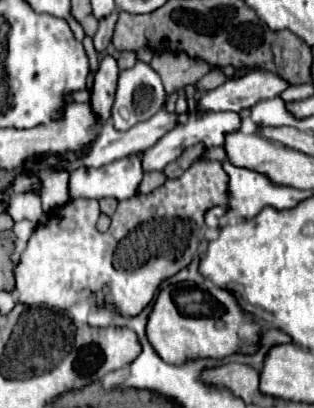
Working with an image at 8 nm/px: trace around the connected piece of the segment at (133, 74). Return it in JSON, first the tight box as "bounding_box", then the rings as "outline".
{"bounding_box":[111,62,165,132],"outline":[[[137,62],[133,68],[121,70],[119,72],[117,94],[115,94],[115,104],[111,108],[115,128],[123,132],[123,130],[129,130],[131,126],[135,126],[137,122],[143,122],[143,120],[151,118],[153,114],[157,114],[161,110],[163,100],[165,100],[165,90],[163,90],[161,78],[149,64]]]}

